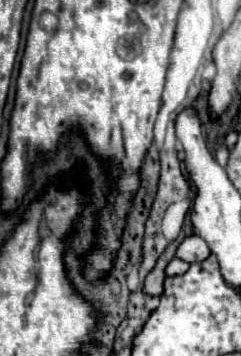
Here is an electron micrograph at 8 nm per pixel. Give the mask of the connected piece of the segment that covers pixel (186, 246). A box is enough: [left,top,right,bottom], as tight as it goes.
[176,235,210,263]

